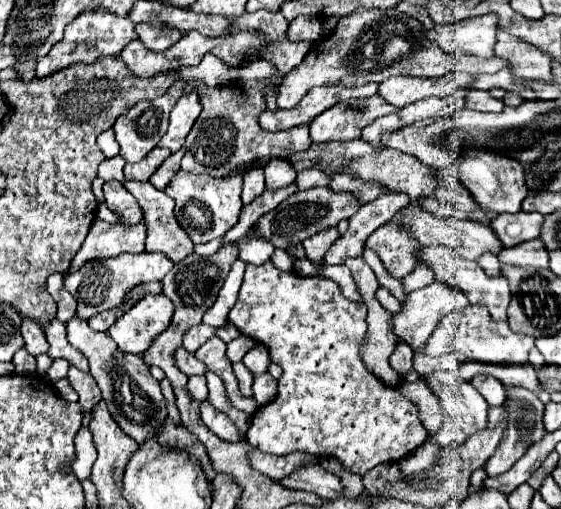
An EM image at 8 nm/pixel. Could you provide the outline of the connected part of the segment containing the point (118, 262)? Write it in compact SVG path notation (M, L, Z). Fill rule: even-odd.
M150 252L122 254L122 256L106 258L106 260L90 260L78 272L68 276L68 280L64 280L64 288L78 302L76 316L80 314L78 318L90 320L92 316L118 306L134 286L142 282L160 282L168 274L168 270L172 270L172 266L174 262L168 260L164 254L150 254Z

